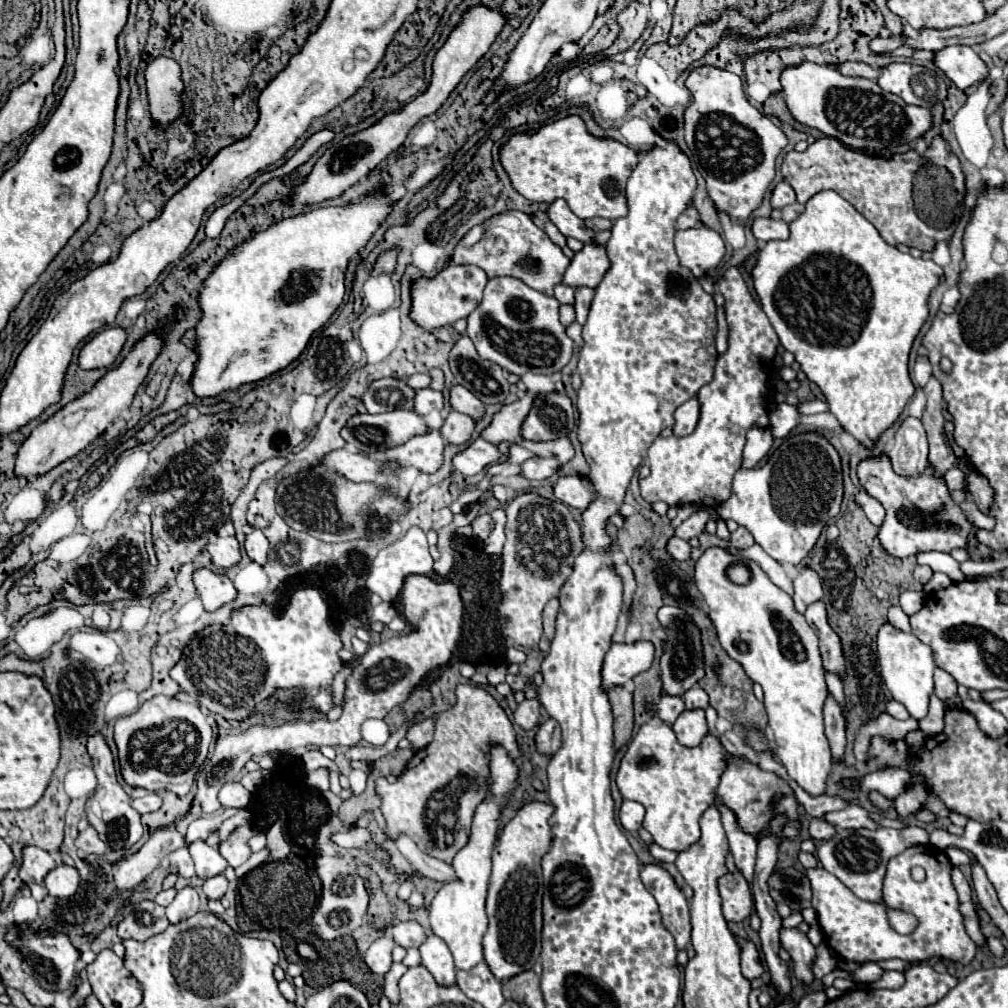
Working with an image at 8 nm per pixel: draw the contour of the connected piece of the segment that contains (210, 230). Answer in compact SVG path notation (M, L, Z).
M240 195L238 199L232 199L230 203L218 207L218 209L208 217L208 221L206 221L206 227L204 227L206 237L210 237L210 239L212 239L212 237L218 237L220 231L222 231L222 227L224 227L224 223L226 223L226 219L228 219L242 203L244 203L244 197Z

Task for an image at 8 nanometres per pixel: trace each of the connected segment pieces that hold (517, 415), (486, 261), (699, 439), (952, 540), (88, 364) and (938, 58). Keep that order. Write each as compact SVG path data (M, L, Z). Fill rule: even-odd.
M528 393L526 397L502 405L498 413L494 413L492 423L482 431L482 439L486 439L488 443L502 443L502 441L510 441L516 443L520 439L520 425L522 419L526 417L526 411L530 411L530 403L536 395Z
M504 211L498 215L492 215L484 223L472 227L456 245L452 263L458 265L478 265L486 271L486 275L502 277L510 275L516 279L522 279L528 287L552 295L554 285L562 281L566 267L570 265L570 259L562 253L558 245L554 245L546 233L534 225L532 217L522 211Z
M736 267L726 269L726 273L716 281L716 289L726 301L728 349L716 359L714 379L696 395L700 403L700 419L694 433L686 437L658 437L650 445L650 475L640 481L640 491L646 501L718 507L732 495L732 477L742 467L746 433L752 427L770 427L772 397L768 389L768 373L780 343L778 335L766 319L762 307L754 301Z
M880 453L878 457L862 459L856 473L864 491L882 503L886 511L886 517L878 529L878 539L886 553L906 559L924 551L950 553L956 547L966 547L974 525L966 519L962 507L952 499L944 475L934 475L932 465L928 465L918 477L904 477L892 471L888 453Z
M108 327L92 337L78 353L78 367L80 369L102 369L110 367L118 357L120 349L124 347L126 333L118 327Z
M948 45L934 53L934 65L944 71L944 75L958 87L966 89L988 75L986 63L978 57L974 47Z

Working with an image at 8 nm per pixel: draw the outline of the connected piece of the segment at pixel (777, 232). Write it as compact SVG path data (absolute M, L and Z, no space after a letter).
M758 217L752 221L752 233L758 241L772 241L772 239L786 239L788 225L782 219L772 217Z

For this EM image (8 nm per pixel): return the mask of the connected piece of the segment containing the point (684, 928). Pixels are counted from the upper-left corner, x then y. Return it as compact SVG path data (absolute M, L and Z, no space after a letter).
M646 863L640 869L640 877L658 901L662 923L672 933L676 947L686 949L690 943L690 909L672 875L660 863Z

